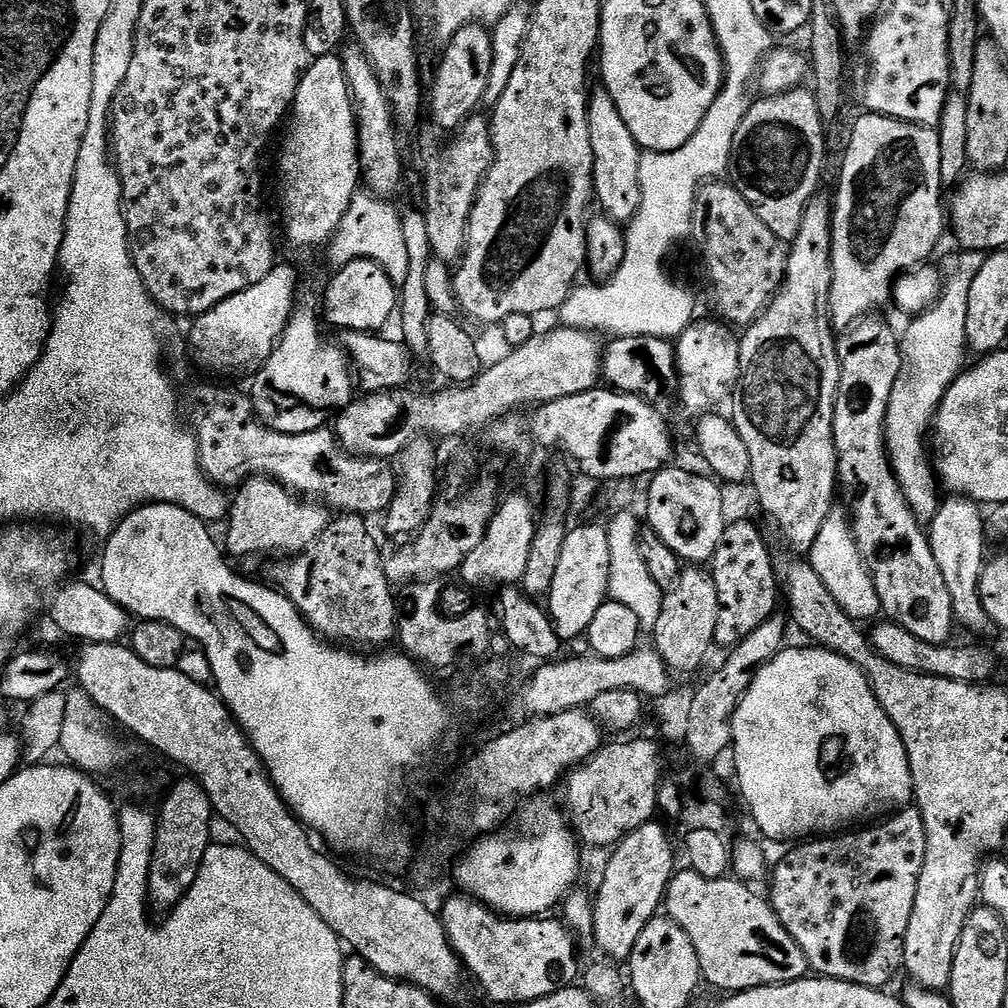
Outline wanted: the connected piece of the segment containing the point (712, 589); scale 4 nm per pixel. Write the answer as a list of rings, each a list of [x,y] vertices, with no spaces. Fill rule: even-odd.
[[[696,566],[685,567],[678,578],[678,586],[665,595],[654,629],[655,650],[664,659],[669,673],[679,677],[678,675],[688,676],[691,672],[698,671],[703,666],[712,644],[714,645],[717,626],[718,590],[711,575]]]

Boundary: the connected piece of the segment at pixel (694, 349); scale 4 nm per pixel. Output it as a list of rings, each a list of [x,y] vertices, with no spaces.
[[[712,320],[693,321],[674,344],[680,404],[693,418],[719,409],[716,407],[733,395],[741,374],[737,333],[727,323]]]

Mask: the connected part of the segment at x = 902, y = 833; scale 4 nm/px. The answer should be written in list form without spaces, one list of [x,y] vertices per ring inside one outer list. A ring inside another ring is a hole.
[[[915,806],[899,809],[892,818],[881,828],[797,843],[771,869],[772,909],[790,938],[798,942],[802,954],[806,954],[809,969],[821,977],[884,990],[896,971],[903,969],[906,926],[910,926],[910,914],[914,914],[918,878],[926,862],[926,826]]]

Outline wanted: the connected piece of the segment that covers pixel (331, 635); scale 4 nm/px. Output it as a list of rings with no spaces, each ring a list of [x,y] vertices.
[[[356,514],[337,515],[308,551],[299,553],[293,559],[296,560],[293,564],[285,566],[278,588],[308,621],[313,632],[325,641],[335,642],[340,646],[365,644],[368,650],[376,650],[379,649],[376,648],[379,644],[388,644],[391,640],[393,643],[397,639],[398,615],[396,616],[396,600],[392,597],[393,585],[383,572],[382,548],[376,545],[375,538],[360,520],[363,519]]]

